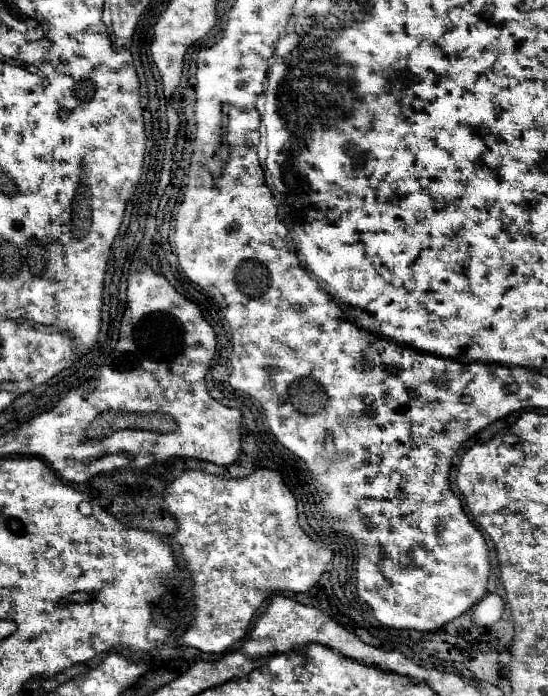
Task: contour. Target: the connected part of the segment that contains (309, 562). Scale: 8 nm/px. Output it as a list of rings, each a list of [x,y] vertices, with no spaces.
[[[185,469],[177,479],[173,479],[163,491],[163,501],[169,515],[175,519],[175,539],[181,547],[181,555],[191,571],[191,591],[193,591],[193,619],[187,631],[177,639],[179,647],[193,647],[203,653],[223,653],[235,641],[247,635],[249,623],[253,621],[257,609],[269,599],[269,593],[305,593],[315,587],[327,565],[333,561],[333,549],[315,543],[299,527],[297,501],[289,487],[283,483],[279,471],[255,469],[247,477],[227,479],[219,475],[209,475],[205,471]]]

